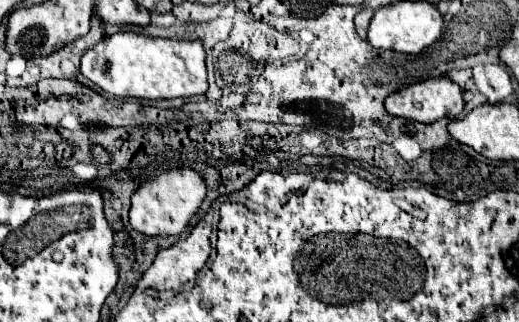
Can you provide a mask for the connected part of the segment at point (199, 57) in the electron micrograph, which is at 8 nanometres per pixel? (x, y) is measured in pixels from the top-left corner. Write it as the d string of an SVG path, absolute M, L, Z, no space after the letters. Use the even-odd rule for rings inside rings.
M121 31L99 41L81 57L81 75L113 97L177 99L207 91L205 51L201 41L159 39L133 31Z

